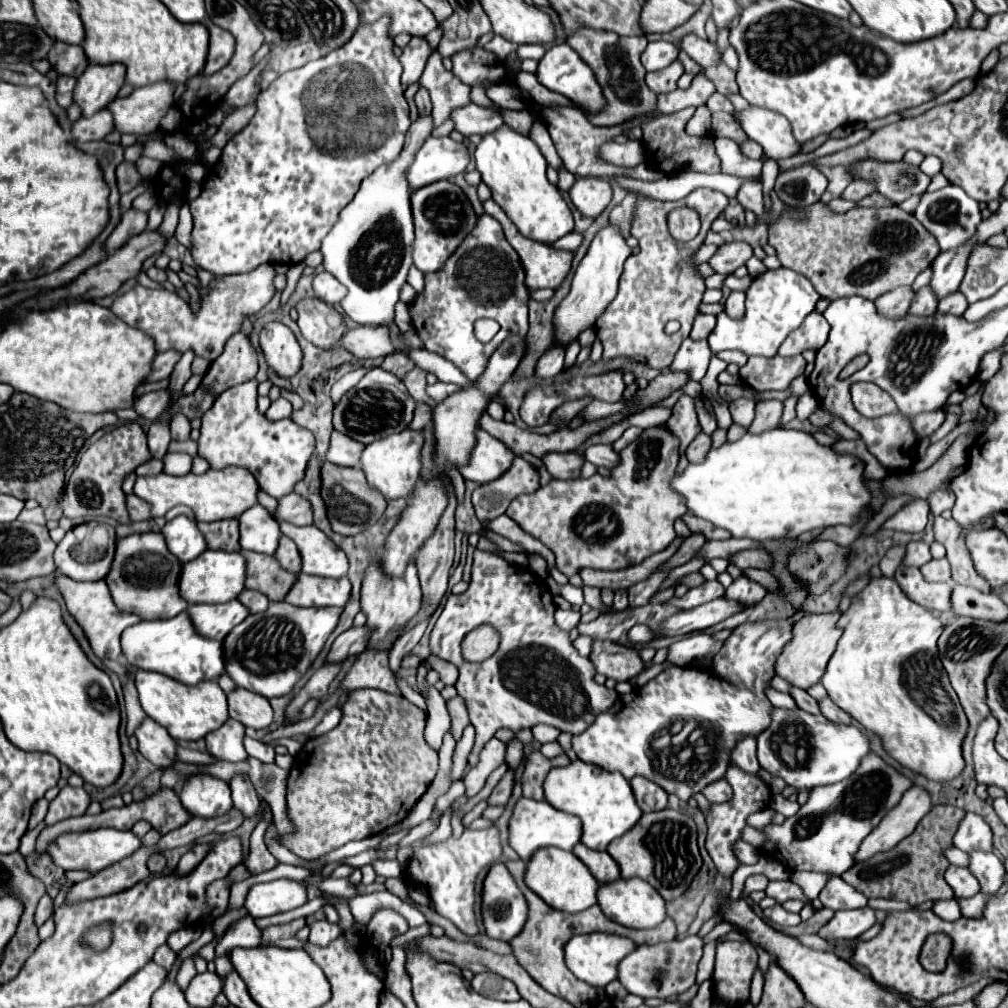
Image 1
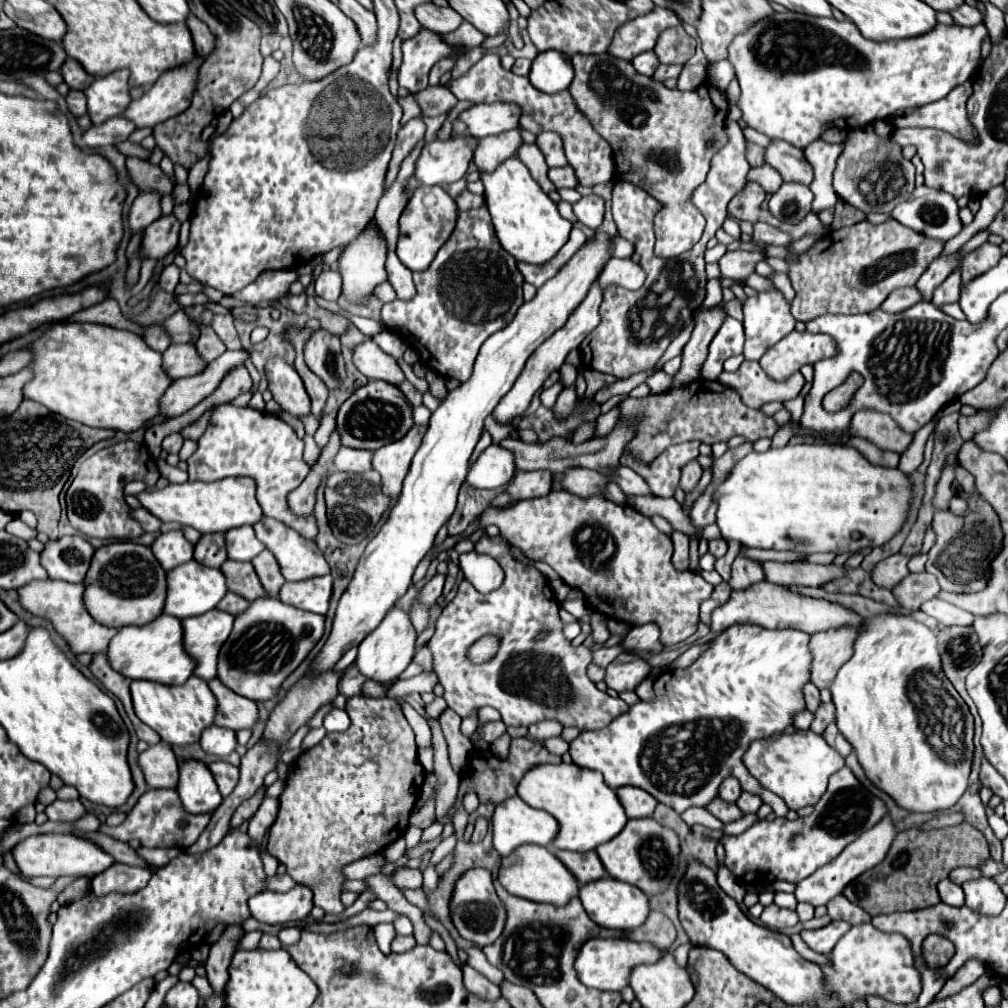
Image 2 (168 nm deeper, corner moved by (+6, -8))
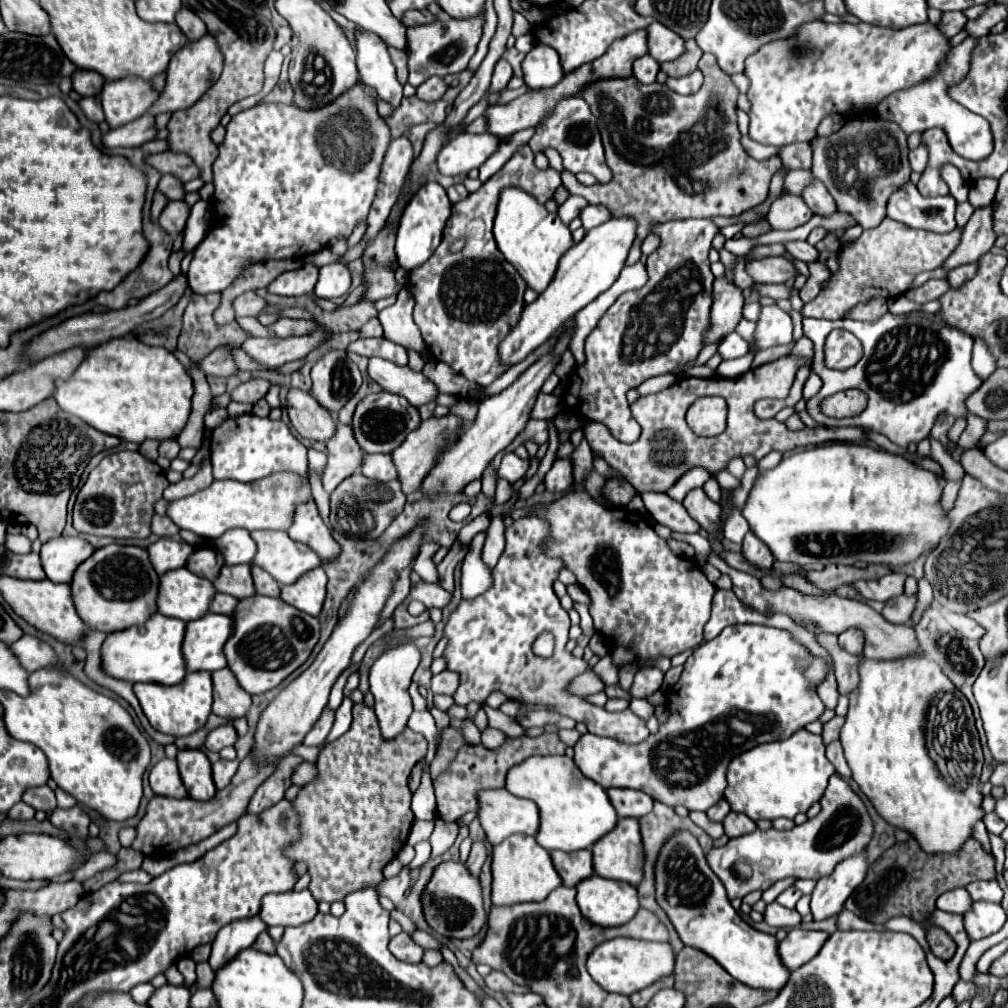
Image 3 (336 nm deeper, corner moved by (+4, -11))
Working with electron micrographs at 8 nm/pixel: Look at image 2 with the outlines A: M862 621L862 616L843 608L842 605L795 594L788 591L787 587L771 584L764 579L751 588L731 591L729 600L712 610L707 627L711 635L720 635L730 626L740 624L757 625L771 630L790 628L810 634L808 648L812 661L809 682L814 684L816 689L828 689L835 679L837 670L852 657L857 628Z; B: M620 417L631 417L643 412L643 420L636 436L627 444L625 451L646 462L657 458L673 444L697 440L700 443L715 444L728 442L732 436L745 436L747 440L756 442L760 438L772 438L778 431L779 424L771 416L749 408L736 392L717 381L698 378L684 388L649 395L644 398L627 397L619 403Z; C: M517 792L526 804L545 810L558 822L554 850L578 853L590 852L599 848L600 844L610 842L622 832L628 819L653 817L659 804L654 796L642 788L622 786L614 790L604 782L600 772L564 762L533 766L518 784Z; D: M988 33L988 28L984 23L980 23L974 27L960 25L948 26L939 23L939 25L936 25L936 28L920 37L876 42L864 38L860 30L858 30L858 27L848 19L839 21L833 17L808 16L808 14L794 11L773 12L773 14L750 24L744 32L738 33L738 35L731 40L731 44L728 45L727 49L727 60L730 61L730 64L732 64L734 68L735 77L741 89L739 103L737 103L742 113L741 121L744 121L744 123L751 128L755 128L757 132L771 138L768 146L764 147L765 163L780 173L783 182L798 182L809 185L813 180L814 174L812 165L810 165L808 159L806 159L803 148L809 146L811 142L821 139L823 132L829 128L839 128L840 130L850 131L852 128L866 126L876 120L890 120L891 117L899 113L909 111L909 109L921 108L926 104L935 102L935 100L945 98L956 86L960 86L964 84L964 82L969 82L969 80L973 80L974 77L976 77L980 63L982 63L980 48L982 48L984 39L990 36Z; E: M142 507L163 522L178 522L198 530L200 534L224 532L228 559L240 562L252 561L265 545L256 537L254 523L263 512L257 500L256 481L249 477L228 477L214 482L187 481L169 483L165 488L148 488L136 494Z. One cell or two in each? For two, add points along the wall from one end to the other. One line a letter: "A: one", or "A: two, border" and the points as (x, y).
A: two, border (856, 628), (844, 624), (821, 629), (811, 635)
B: one
C: two, border (615, 790), (617, 798), (629, 818)
D: two, border (771, 139), (773, 137), (780, 138), (802, 149)
E: two, border (252, 525), (238, 525), (224, 532)

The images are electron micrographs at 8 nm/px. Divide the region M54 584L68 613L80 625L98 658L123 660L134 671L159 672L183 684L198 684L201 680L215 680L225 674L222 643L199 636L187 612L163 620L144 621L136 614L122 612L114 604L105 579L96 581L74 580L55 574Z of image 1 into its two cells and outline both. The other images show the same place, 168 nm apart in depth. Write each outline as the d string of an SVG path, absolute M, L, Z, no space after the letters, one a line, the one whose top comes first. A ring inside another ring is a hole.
M55 574L54 584L57 592L60 593L68 613L73 616L73 620L80 625L84 635L90 643L93 654L98 658L114 660L122 660L123 654L121 650L120 638L123 630L141 622L141 618L136 614L122 612L114 604L110 589L106 585L105 579L96 581L79 581L74 580L63 574Z
M187 612L172 618L138 622L123 630L120 638L122 660L134 671L159 672L183 684L198 684L201 680L215 680L225 674L222 643L199 636Z

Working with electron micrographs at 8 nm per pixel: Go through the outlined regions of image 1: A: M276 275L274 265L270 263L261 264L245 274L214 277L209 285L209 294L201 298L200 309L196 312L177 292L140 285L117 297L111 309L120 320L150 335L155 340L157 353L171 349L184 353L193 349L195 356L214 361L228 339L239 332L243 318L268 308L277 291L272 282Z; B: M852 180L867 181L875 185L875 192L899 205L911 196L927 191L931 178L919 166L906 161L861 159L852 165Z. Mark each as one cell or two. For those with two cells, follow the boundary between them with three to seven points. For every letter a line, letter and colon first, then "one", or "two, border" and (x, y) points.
A: one
B: one

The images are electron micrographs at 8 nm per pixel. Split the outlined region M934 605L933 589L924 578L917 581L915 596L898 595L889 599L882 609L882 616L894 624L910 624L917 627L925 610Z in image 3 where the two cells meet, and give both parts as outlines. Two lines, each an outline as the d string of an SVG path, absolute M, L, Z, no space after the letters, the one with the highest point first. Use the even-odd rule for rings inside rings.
M924 578L917 581L917 594L915 594L915 597L916 606L914 607L914 611L912 611L912 616L909 622L913 628L917 627L925 610L929 606L934 605L932 586L930 586L928 581Z
M898 595L889 599L882 609L882 616L887 619L888 622L894 624L909 624L912 611L916 606L916 597L907 595Z

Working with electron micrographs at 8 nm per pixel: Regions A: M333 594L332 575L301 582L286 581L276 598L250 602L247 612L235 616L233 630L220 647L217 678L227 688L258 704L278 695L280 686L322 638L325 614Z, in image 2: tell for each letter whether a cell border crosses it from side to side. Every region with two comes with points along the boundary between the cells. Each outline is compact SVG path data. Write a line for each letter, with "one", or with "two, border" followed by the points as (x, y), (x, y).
A: two, border (277, 598), (294, 607), (324, 615)

